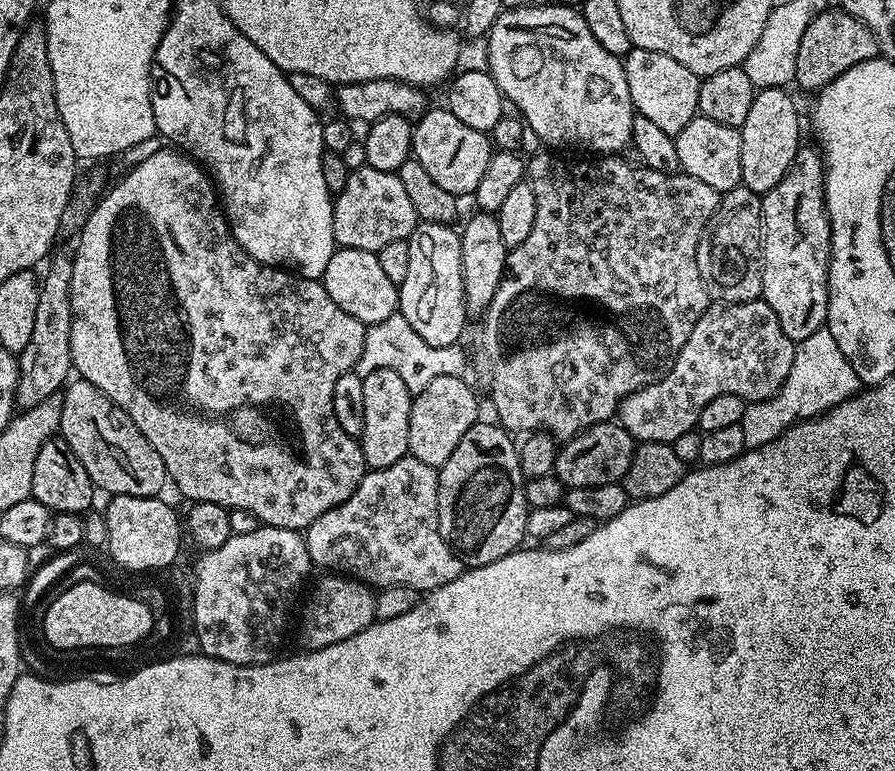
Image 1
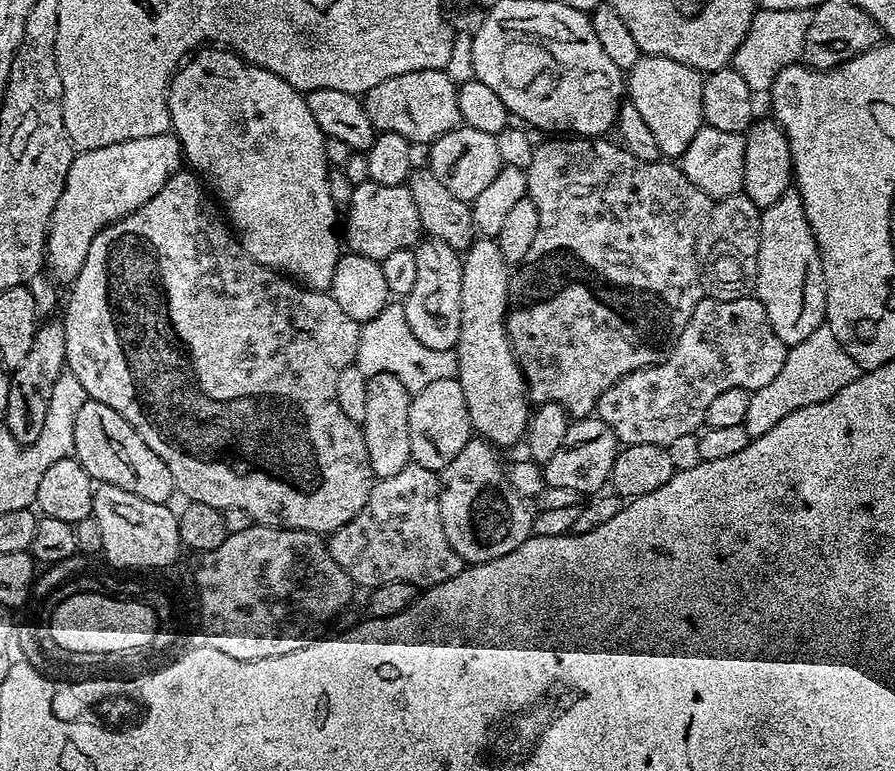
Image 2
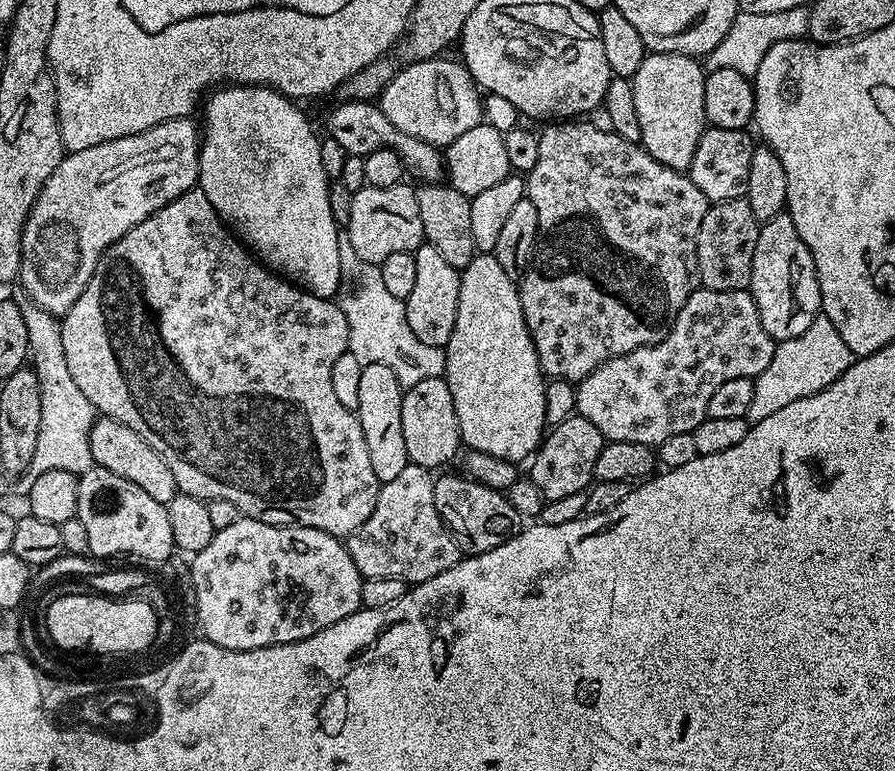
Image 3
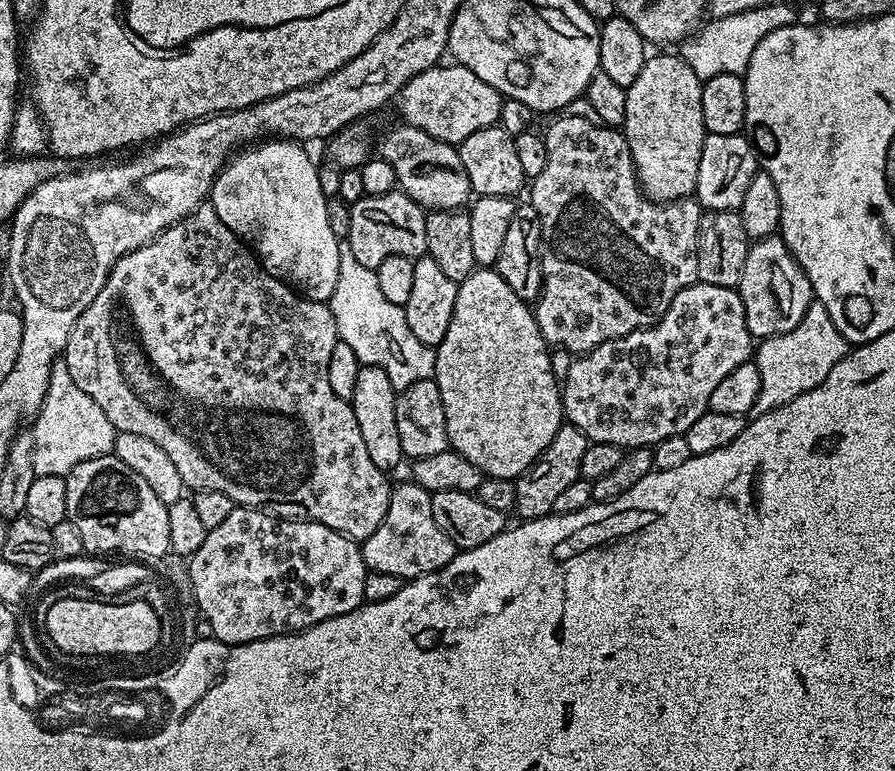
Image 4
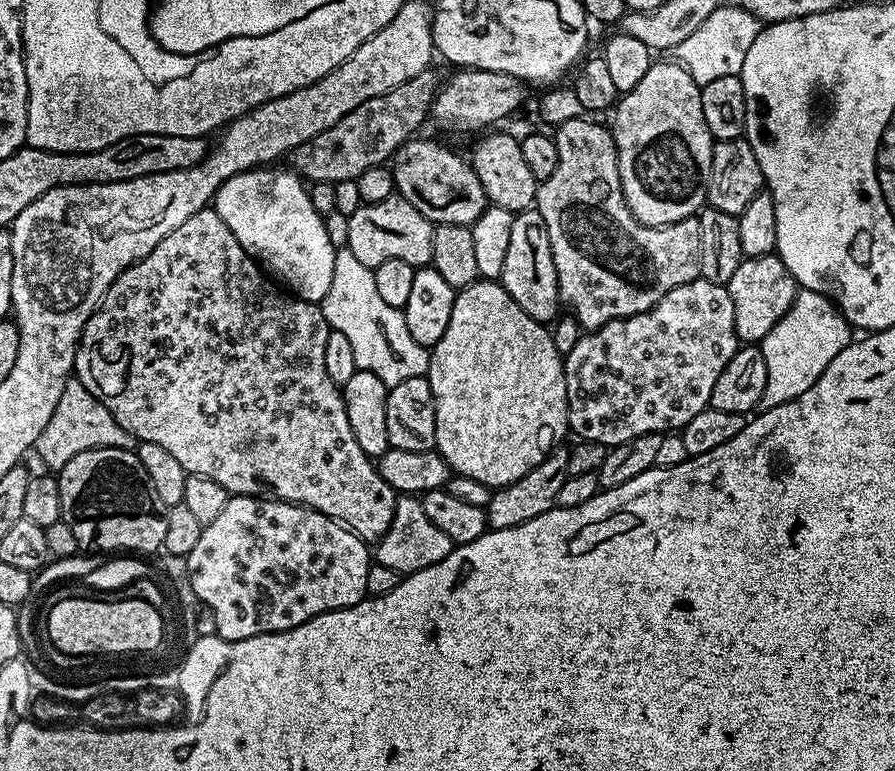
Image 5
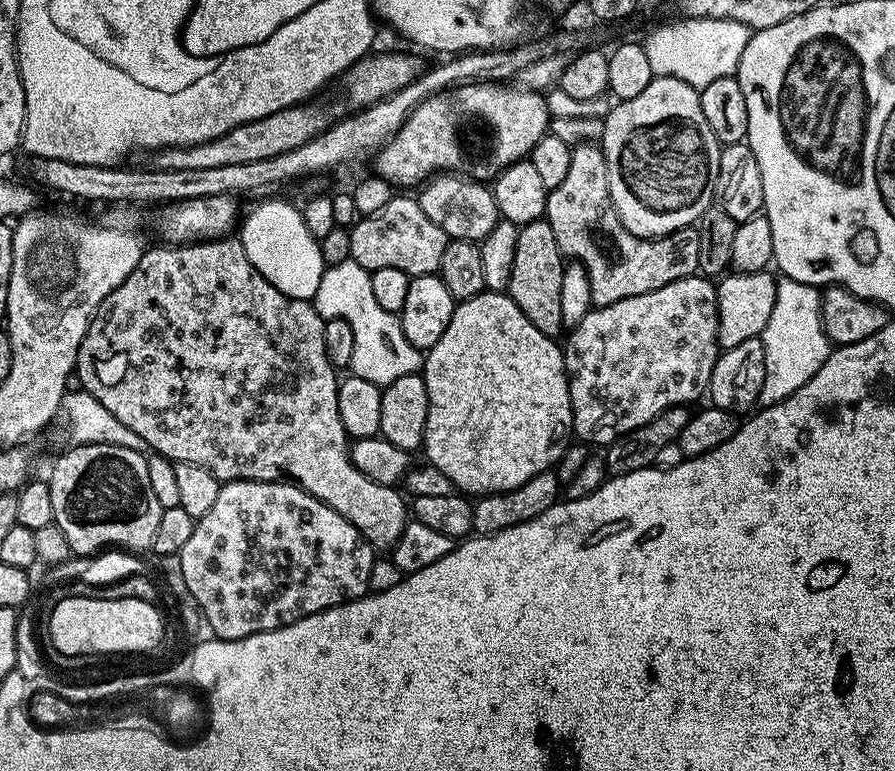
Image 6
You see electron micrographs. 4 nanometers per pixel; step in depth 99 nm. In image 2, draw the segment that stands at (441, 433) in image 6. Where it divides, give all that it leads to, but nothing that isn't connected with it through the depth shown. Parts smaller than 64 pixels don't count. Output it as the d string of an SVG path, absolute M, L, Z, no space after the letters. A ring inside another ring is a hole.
M477 238L463 253L462 322L458 330L456 376L466 398L472 431L493 446L518 445L525 439L530 417L530 401L519 368L508 341L508 282L510 266L502 258L495 239Z

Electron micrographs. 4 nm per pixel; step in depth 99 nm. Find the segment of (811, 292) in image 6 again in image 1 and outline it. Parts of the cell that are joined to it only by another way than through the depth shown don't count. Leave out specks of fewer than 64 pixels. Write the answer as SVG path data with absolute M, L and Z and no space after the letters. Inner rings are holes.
M826 326L820 328L815 336L797 343L794 366L790 366L790 374L780 389L770 398L757 400L745 407L740 425L746 437L746 449L761 448L766 446L766 442L774 442L774 438L782 435L787 428L804 420L816 419L855 396L861 388L858 374L854 374L854 366L846 362L846 354L842 354L838 342L834 342L834 334L830 334Z

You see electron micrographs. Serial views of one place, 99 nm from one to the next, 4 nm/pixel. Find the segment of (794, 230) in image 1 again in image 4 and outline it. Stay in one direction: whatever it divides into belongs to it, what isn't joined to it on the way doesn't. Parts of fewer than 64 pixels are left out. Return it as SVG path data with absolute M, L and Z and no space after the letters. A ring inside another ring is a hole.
M779 234L755 241L746 254L742 278L738 285L742 306L746 310L746 326L754 338L786 334L802 322L802 314L814 303L810 278L790 254L786 242Z

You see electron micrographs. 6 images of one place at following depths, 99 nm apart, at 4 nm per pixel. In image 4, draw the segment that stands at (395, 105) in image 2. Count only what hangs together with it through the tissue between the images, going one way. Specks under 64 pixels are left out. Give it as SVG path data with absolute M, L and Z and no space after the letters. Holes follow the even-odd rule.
M448 62L430 70L422 70L401 90L398 97L403 123L413 124L418 130L447 144L460 145L483 128L491 128L499 121L502 97L490 82L482 82L478 74L455 62Z

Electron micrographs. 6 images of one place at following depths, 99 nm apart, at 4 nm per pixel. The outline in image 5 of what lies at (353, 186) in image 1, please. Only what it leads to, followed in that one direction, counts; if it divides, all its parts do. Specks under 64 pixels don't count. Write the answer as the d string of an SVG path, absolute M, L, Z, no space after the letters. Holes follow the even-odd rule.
M393 194L382 202L361 204L354 214L348 217L350 222L350 238L347 248L362 262L362 266L374 269L382 266L382 262L390 262L390 258L398 258L401 262L410 262L415 268L422 268L432 263L434 238L433 223L426 219L403 196Z

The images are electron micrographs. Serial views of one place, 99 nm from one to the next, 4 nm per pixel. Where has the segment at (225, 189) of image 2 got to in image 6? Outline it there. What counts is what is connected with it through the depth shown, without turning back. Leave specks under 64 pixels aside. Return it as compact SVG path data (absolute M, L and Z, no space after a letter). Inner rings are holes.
M264 200L261 204L254 205L245 216L243 213L239 221L238 239L242 242L246 258L252 263L254 270L258 270L258 274L262 274L262 278L266 278L266 282L270 282L274 290L295 300L309 302L315 301L315 296L321 295L320 284L324 281L326 265L320 242L314 238L314 234L310 234L310 230L306 230L303 211L297 205L295 208L288 200Z

